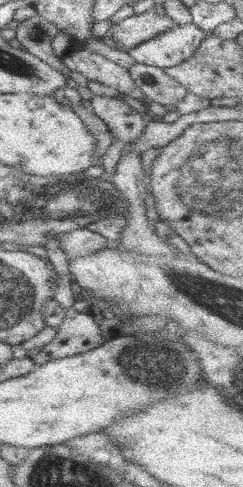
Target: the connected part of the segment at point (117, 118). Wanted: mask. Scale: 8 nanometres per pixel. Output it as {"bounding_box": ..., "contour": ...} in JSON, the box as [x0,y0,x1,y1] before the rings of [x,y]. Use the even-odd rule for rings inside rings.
{"bounding_box":[91,95,146,143],"contour":[[[95,95],[91,102],[91,110],[112,131],[112,137],[132,143],[142,136],[146,125],[142,116],[122,99]]]}

